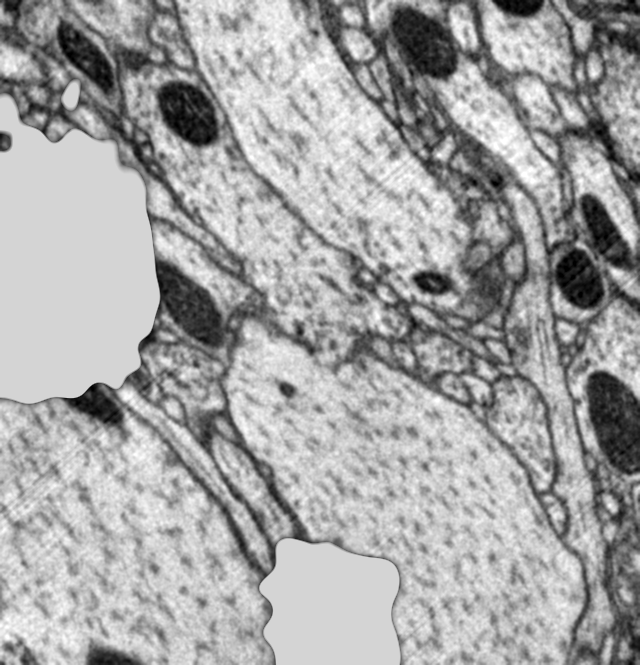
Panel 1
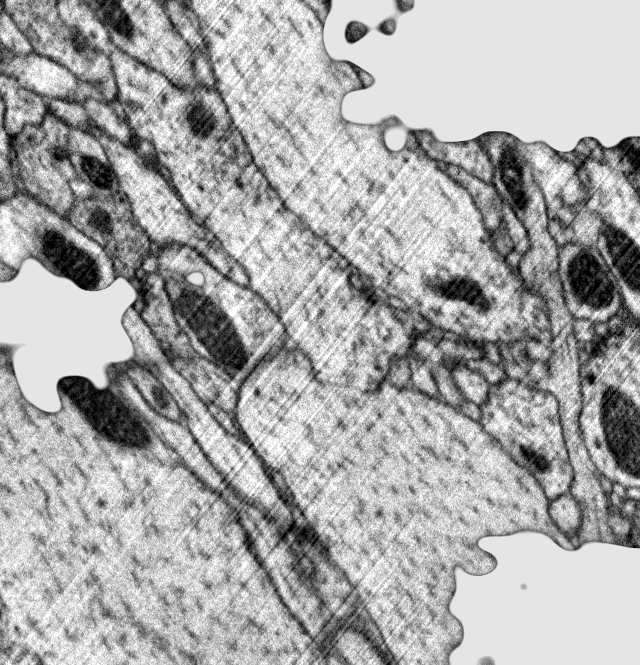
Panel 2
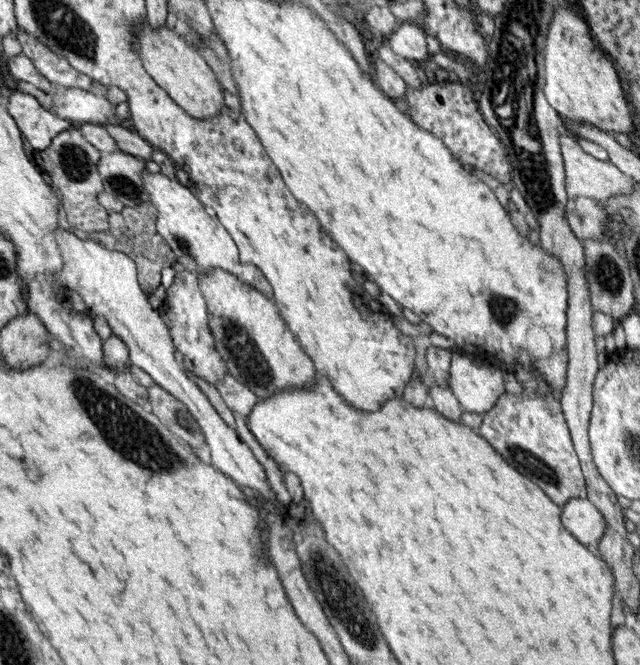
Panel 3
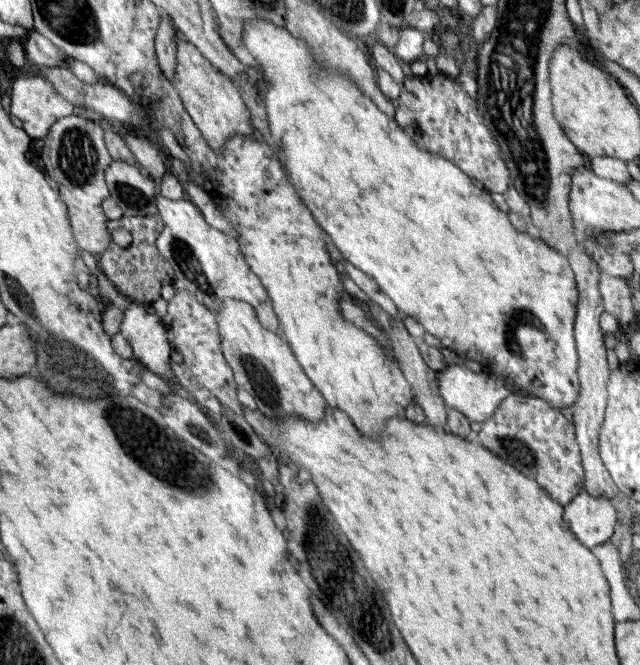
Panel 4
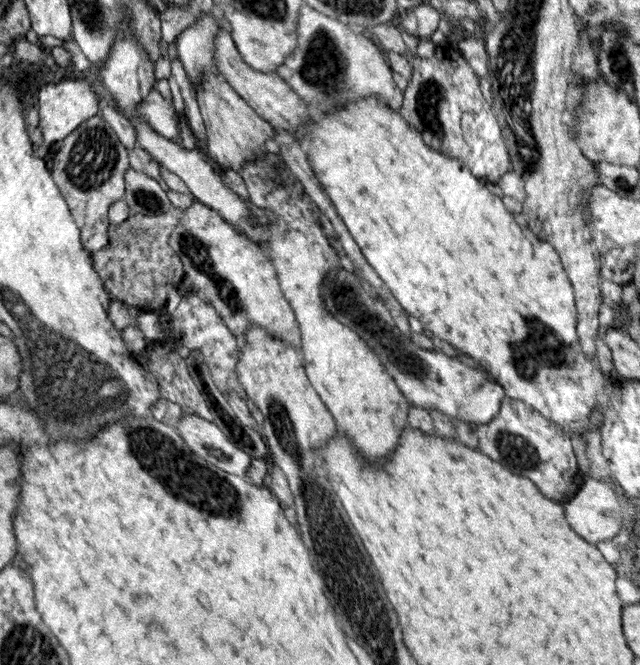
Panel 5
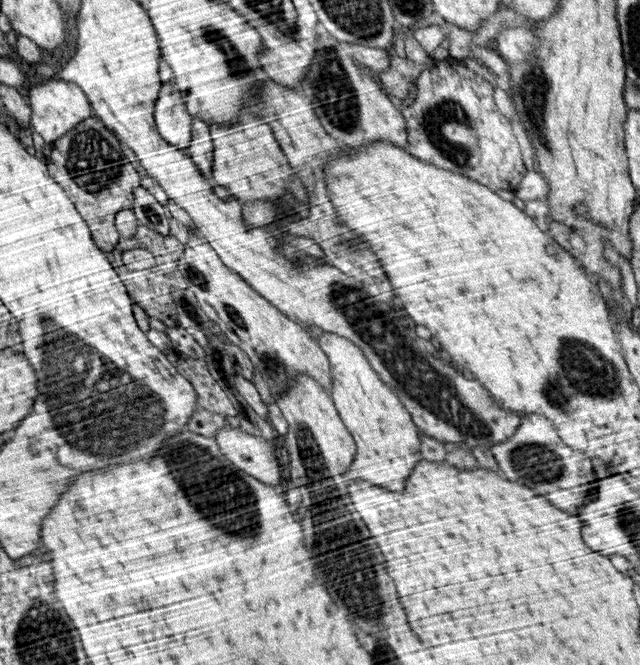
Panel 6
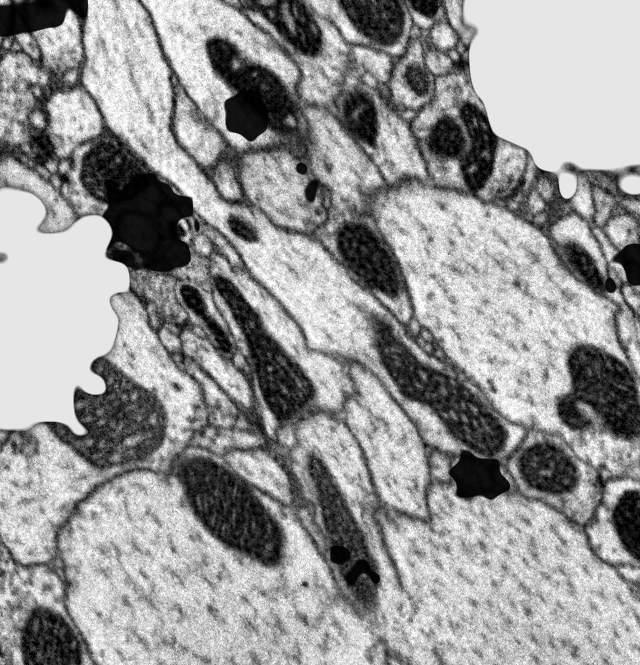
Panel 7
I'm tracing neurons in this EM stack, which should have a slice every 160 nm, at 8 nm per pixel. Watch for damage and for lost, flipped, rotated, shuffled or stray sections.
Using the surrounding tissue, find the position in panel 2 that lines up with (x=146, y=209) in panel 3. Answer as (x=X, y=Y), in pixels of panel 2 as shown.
(x=135, y=211)

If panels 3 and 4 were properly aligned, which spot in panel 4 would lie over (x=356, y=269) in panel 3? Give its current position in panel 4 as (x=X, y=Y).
(x=347, y=267)

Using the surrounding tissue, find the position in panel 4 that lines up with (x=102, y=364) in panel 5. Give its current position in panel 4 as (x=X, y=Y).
(x=111, y=366)

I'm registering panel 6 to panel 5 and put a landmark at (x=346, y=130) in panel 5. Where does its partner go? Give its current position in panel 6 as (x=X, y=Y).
(x=336, y=141)

